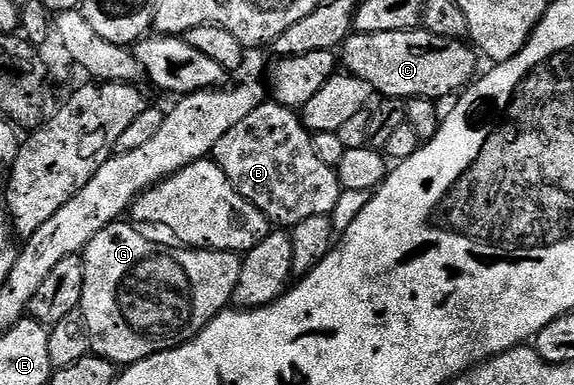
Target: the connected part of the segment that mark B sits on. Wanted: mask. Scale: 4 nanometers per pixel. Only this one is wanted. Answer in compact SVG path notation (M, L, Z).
M275 101L262 102L259 108L255 108L255 112L251 112L251 116L239 120L239 124L235 124L235 128L231 128L231 132L227 132L227 136L223 136L219 144L215 144L211 158L225 173L227 180L231 180L233 187L248 202L255 204L259 212L267 215L270 223L278 227L292 228L311 217L329 216L339 202L342 189L336 169L319 160L313 147L313 134L305 129L298 111L288 106L280 106Z

